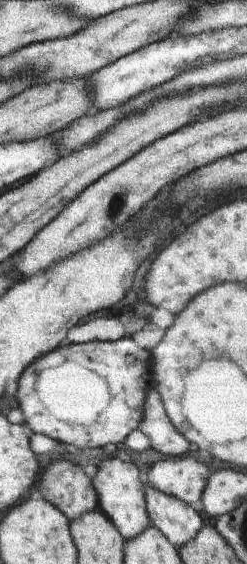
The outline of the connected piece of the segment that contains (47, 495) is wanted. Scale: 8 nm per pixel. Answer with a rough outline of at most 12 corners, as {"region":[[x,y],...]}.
{"region":[[52,461],[43,498],[69,520],[98,509],[82,466]]}

